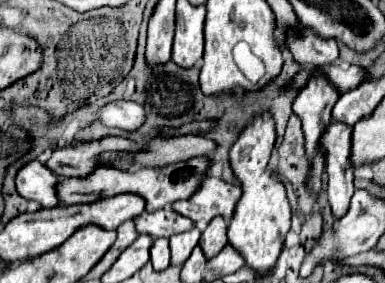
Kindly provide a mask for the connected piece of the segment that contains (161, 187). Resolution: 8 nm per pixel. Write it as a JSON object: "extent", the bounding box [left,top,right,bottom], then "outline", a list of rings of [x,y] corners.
{"extent":[58,156,208,212],"outline":[[[204,156],[168,164],[162,168],[140,168],[134,172],[122,172],[102,166],[88,178],[62,178],[58,184],[58,198],[62,200],[62,204],[68,206],[68,204],[90,204],[100,198],[110,198],[116,194],[140,194],[140,198],[144,198],[146,202],[146,212],[154,212],[180,198],[190,198],[200,186],[200,180],[204,178],[206,170],[208,160]]]}

